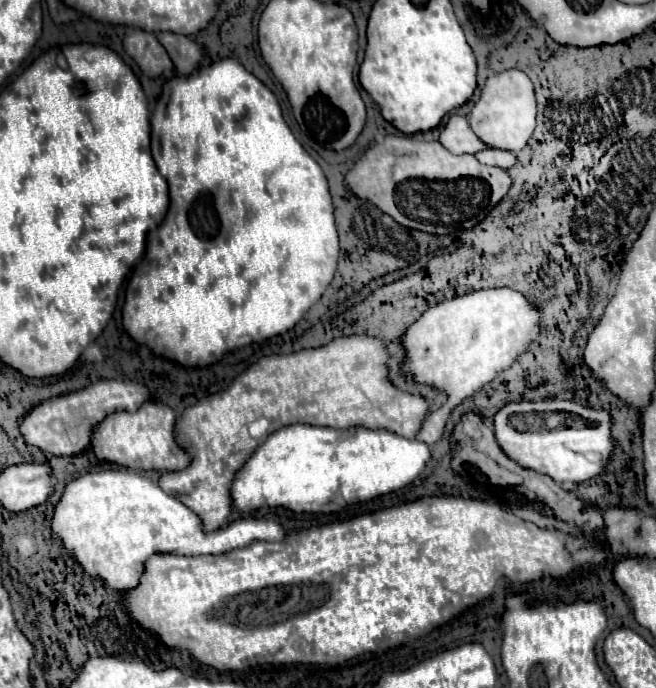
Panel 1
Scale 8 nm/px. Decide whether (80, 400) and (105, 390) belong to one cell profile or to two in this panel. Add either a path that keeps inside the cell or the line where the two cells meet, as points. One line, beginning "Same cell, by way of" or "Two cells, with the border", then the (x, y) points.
Same cell, by way of (93, 399)

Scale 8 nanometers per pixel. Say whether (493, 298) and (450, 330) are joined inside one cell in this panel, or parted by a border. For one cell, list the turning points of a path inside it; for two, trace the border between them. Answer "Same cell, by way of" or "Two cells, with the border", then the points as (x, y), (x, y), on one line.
Same cell, by way of (474, 315)

